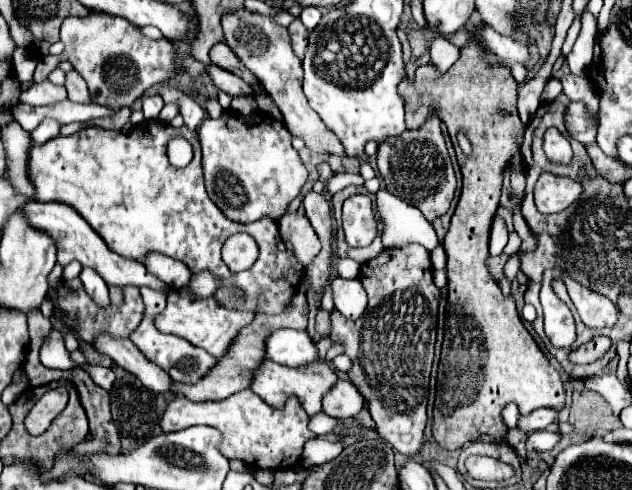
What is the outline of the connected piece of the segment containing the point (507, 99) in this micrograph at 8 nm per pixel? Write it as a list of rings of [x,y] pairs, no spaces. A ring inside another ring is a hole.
[[[471,39],[449,71],[439,73],[431,63],[419,65],[415,81],[405,81],[407,85],[399,87],[407,99],[409,129],[421,127],[421,121],[437,113],[448,129],[463,176],[459,203],[443,241],[447,251],[449,303],[433,407],[433,437],[443,449],[461,449],[481,435],[503,439],[507,430],[501,411],[507,403],[515,403],[521,415],[539,407],[561,409],[561,403],[565,403],[559,373],[523,327],[513,297],[503,297],[485,265],[489,229],[501,197],[503,169],[513,153],[519,151],[525,125],[517,115],[517,81],[509,67],[499,63],[489,65],[483,55],[487,51],[479,41]],[[457,131],[463,131],[473,145],[469,157],[463,155],[458,145]]]

